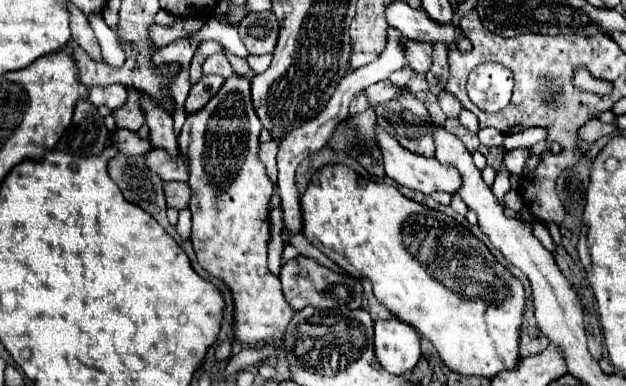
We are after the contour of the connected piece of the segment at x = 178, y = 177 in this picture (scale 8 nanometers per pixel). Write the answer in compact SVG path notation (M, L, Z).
M152 149L146 153L146 161L150 171L158 173L164 181L188 181L188 165L184 165L184 157L170 157L166 149Z

